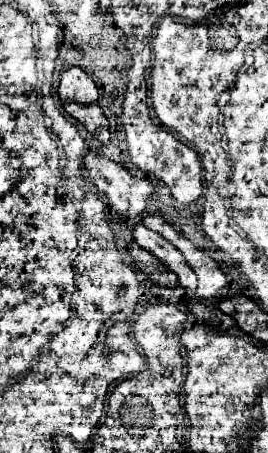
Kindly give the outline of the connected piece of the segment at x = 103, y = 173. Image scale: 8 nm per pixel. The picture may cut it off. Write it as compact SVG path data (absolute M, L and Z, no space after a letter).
M89 153L85 157L85 167L89 179L101 193L105 193L119 215L133 219L145 213L147 201L153 195L153 185L147 179L133 177L125 167L101 157L99 153Z

